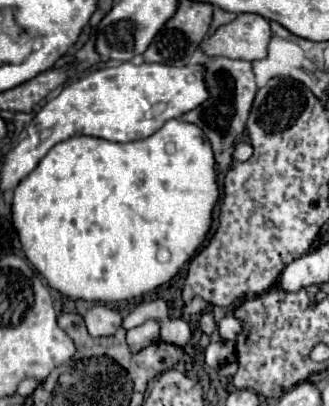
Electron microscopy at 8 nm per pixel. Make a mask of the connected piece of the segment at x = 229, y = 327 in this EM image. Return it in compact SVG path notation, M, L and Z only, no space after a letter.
M227 315L217 323L217 331L219 331L219 337L224 341L234 341L237 338L237 333L241 331L241 321L235 319L233 315Z

